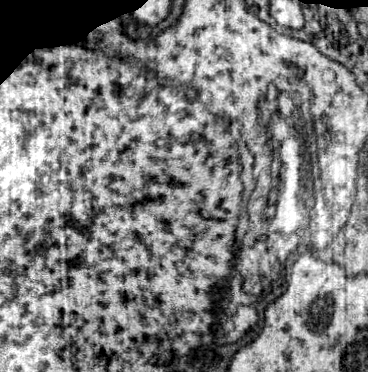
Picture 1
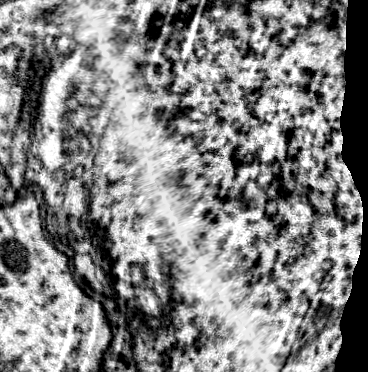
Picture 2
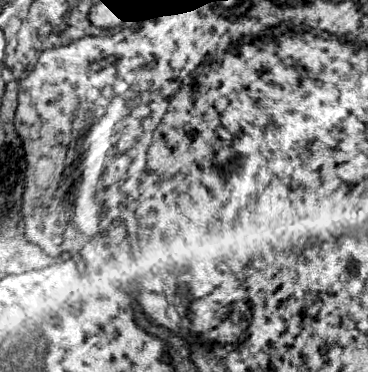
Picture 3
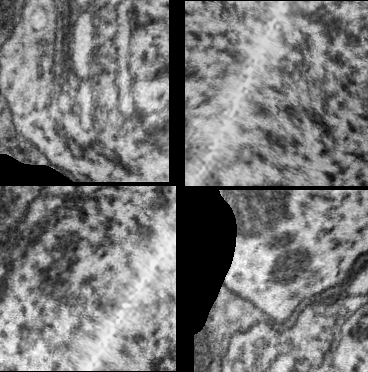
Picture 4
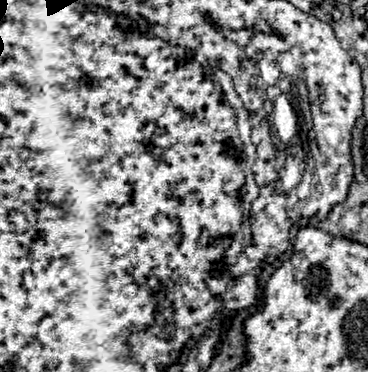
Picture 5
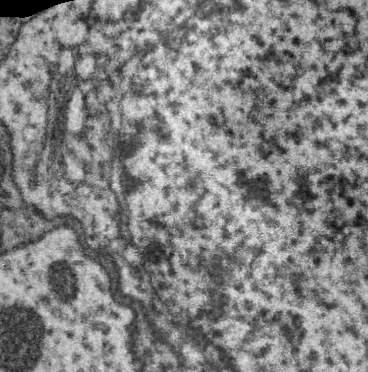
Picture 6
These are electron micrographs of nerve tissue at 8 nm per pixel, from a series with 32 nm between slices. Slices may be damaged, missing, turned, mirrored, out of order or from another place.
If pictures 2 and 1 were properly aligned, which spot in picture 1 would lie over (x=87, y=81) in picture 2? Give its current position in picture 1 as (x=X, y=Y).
(x=269, y=138)

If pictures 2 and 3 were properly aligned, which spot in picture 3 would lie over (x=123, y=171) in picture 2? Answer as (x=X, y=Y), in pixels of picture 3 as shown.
(x=174, y=221)

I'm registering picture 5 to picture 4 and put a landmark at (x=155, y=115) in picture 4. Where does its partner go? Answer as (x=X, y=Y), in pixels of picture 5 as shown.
(x=189, y=75)

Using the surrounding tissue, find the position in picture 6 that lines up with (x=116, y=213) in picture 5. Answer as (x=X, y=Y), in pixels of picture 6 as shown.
(x=252, y=189)

